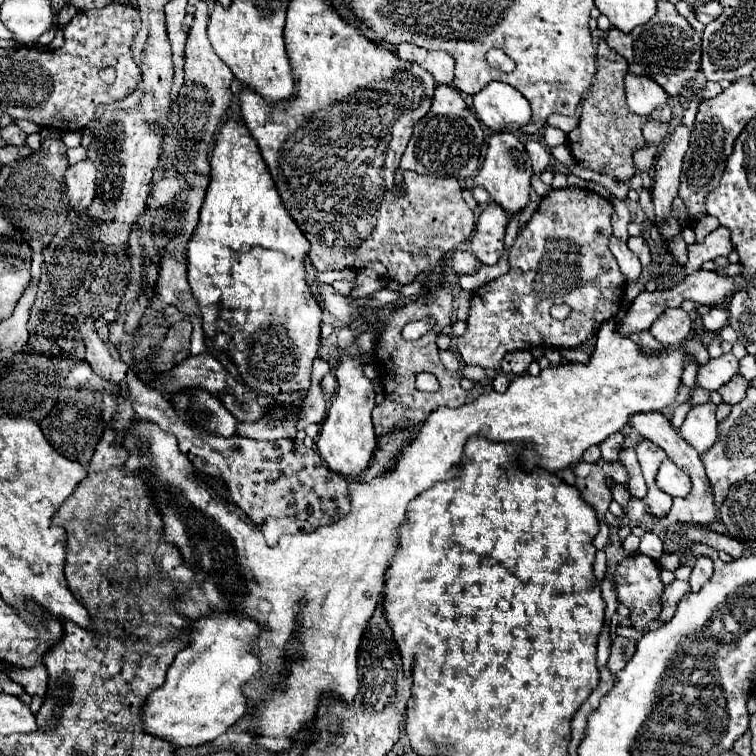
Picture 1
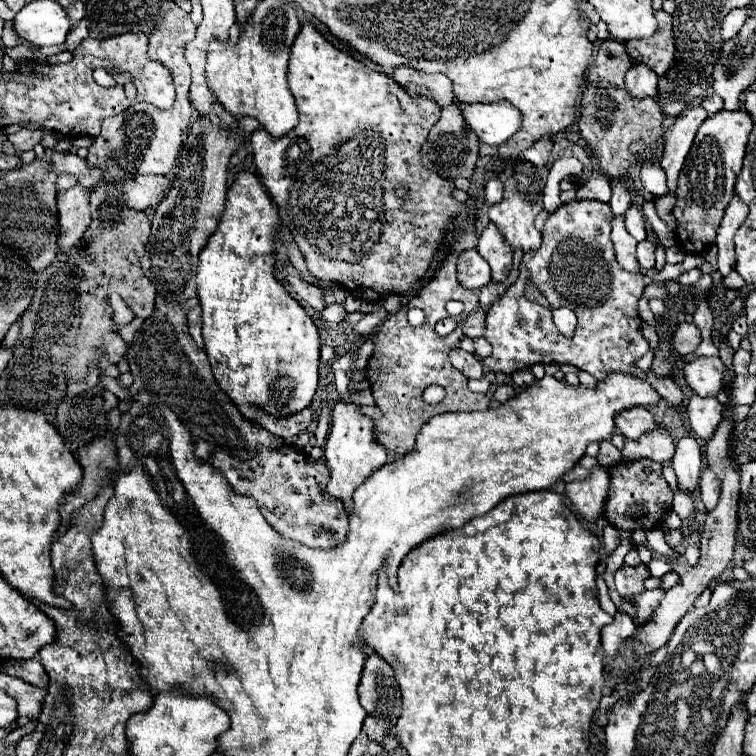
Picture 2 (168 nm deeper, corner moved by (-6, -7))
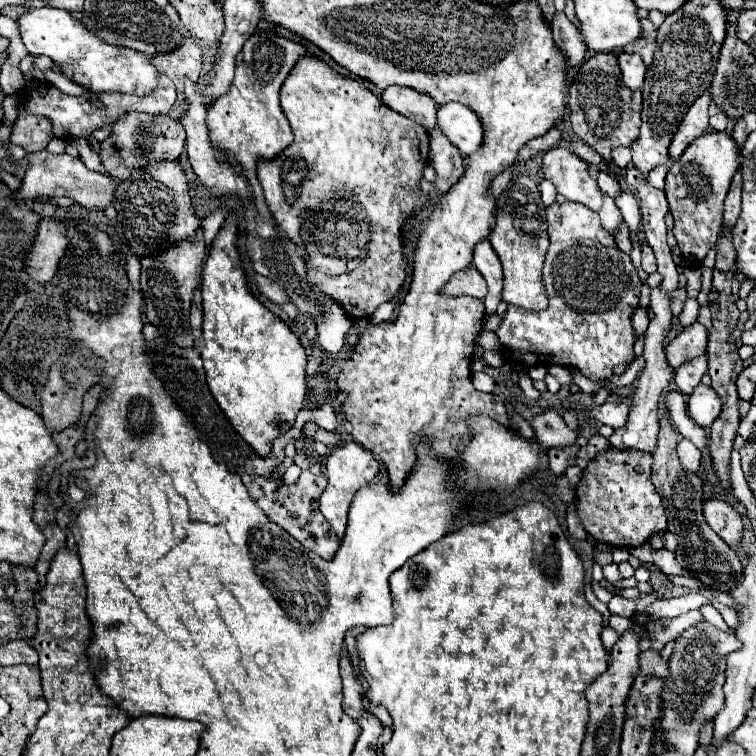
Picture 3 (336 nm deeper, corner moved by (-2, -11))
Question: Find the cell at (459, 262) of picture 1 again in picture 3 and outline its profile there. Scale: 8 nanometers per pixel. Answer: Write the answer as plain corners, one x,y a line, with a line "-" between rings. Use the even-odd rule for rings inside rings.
469,266
469,268
457,272
451,278
451,282
445,286
445,290
447,290
449,296
469,294
469,296
475,296
475,298
483,300
485,294
487,294
487,284
485,284
483,276
473,266

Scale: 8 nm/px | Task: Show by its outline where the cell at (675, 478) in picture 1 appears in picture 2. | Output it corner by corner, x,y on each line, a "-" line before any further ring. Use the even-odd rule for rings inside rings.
691,436
677,442
677,452
671,460
671,466
677,474
677,492
695,492
699,488
701,474
701,450
699,442

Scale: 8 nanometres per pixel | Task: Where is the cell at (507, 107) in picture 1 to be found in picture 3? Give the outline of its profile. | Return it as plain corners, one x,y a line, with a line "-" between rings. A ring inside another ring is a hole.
457,102
439,106
437,128
459,148
459,152
463,152
463,156
475,152
483,142
483,126
479,118
467,106

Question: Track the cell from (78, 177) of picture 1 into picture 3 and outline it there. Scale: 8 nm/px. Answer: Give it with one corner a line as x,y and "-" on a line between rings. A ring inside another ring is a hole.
45,218
39,222
37,238
27,254
25,272
31,280
47,284
53,280
59,260
67,250
69,238
65,236
65,226
55,218

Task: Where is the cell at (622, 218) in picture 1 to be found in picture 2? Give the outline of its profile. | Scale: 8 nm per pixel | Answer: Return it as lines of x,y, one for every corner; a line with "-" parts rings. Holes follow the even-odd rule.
611,182
611,190
613,190
613,198
609,202
611,210
615,216
625,216
625,212
629,210
631,206
631,196
629,196
629,190
621,184
621,182

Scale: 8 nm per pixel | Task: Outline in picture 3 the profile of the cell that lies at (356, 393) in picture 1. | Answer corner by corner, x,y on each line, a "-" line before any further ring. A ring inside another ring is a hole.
345,442
341,446
337,446
333,450
333,454
327,458
327,488
325,492
321,494
321,500
319,500
319,510
321,514
327,518
327,522
333,526
337,538
341,540
343,534
345,534
345,526
347,526
347,512
349,512
349,506
351,506
351,500
355,496
355,492
363,486
367,486
379,472
379,462
373,458
371,452
367,452
365,448
361,448
359,444
355,442

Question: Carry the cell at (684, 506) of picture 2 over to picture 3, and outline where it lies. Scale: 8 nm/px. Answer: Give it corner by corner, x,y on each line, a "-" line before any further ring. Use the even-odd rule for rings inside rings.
661,418
659,424
659,440
653,452
651,478
663,500
663,508
667,514
667,530
677,536
677,562
681,568
689,570
693,578
701,582
701,588
715,588
721,592
731,592
731,588
739,586
743,580
743,564
739,556
711,530
711,526
703,518
703,482
695,472
683,472
683,466
677,458
677,432
669,420

